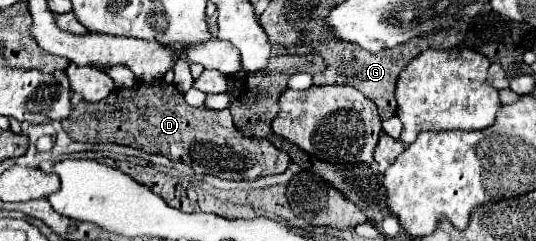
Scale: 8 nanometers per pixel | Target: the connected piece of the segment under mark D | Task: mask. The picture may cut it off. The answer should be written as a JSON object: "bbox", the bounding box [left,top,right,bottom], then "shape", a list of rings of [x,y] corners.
{"bbox":[62,80,290,180],"shape":[[[138,80],[132,88],[116,88],[100,102],[82,100],[62,126],[78,142],[116,142],[142,148],[148,154],[162,154],[172,162],[184,162],[198,174],[212,174],[226,180],[256,180],[260,176],[280,174],[290,164],[288,154],[266,138],[244,136],[234,126],[228,108],[192,108],[186,104],[184,94],[164,80]]]}

